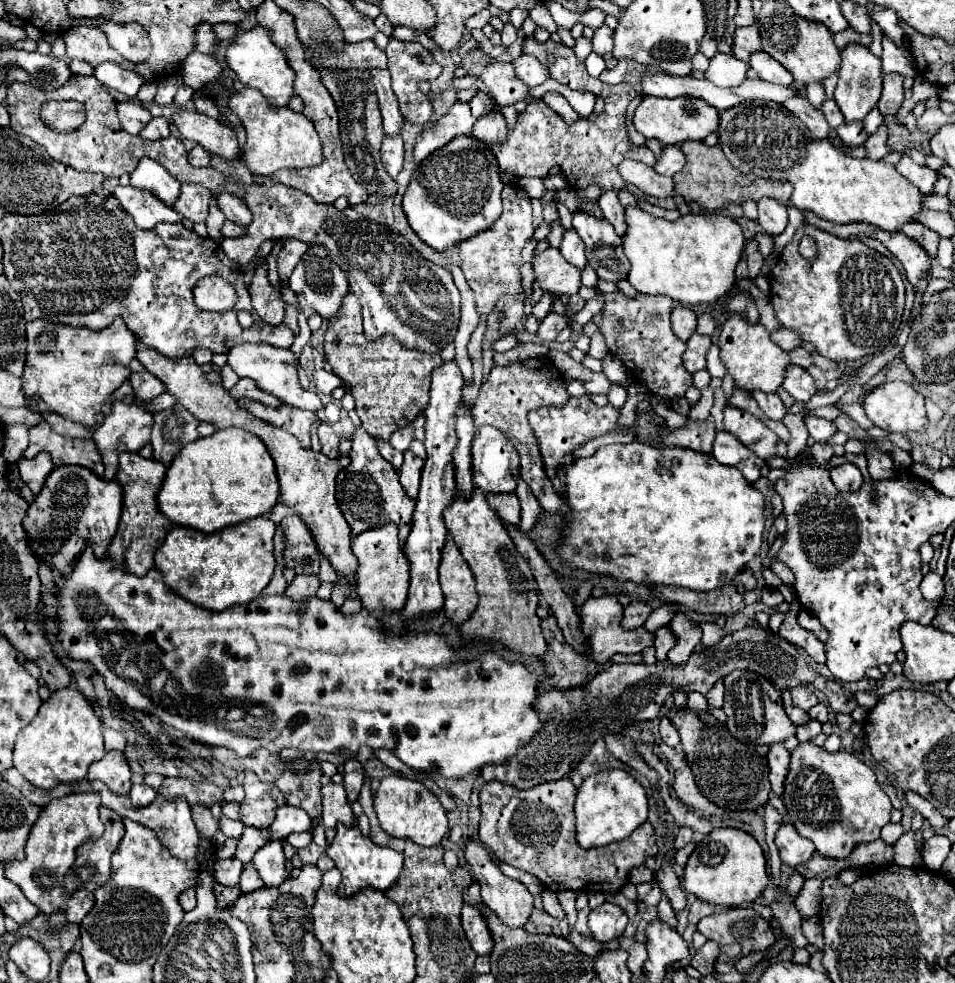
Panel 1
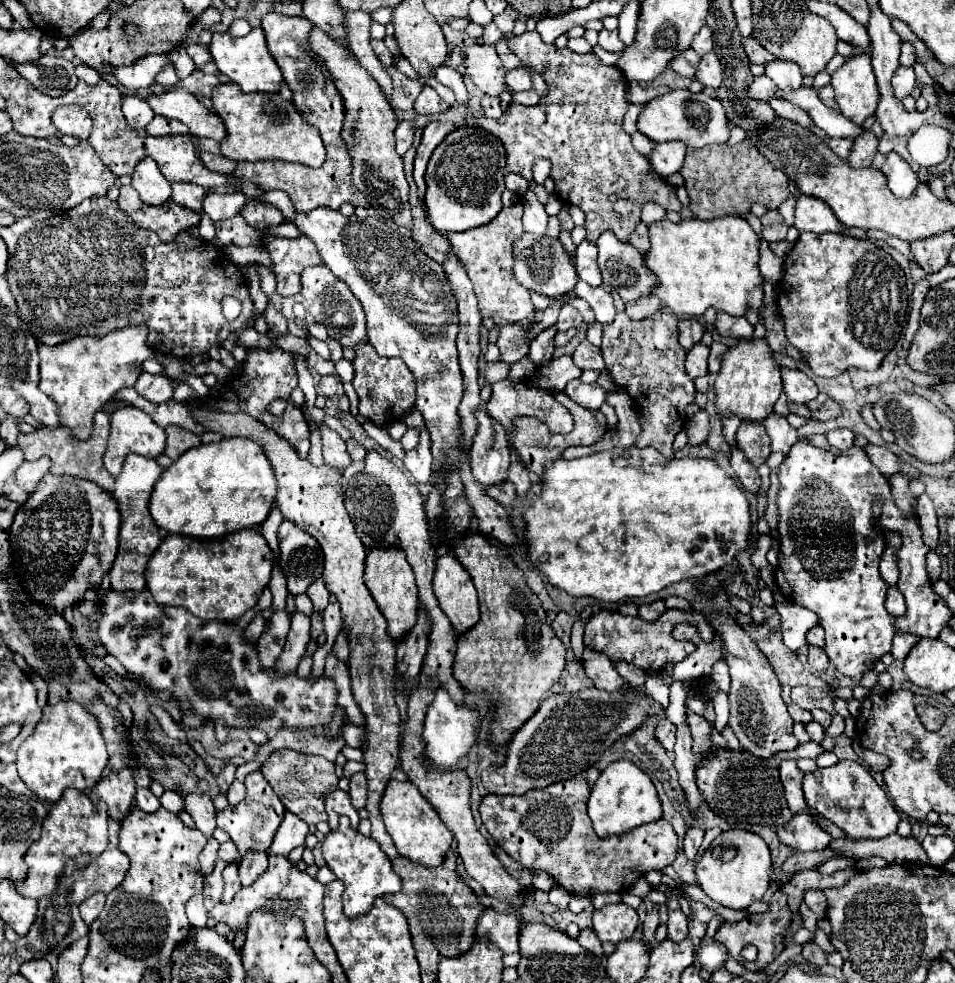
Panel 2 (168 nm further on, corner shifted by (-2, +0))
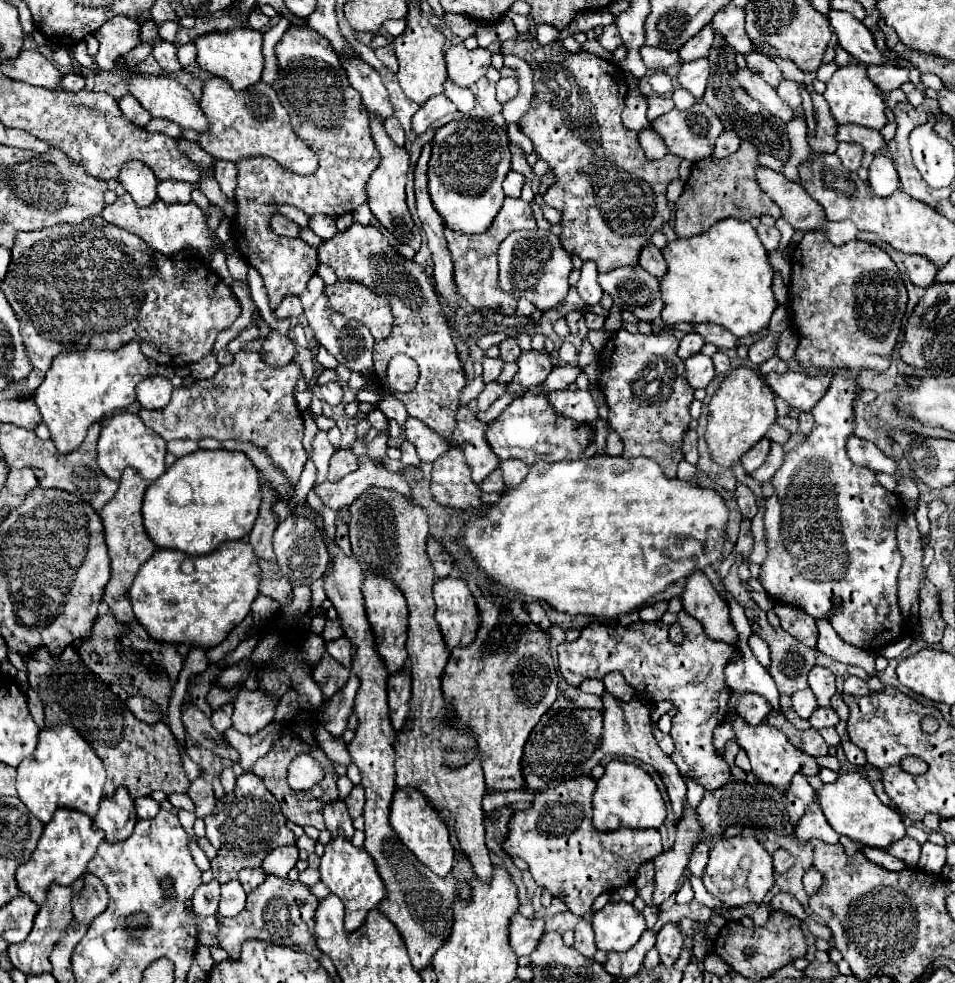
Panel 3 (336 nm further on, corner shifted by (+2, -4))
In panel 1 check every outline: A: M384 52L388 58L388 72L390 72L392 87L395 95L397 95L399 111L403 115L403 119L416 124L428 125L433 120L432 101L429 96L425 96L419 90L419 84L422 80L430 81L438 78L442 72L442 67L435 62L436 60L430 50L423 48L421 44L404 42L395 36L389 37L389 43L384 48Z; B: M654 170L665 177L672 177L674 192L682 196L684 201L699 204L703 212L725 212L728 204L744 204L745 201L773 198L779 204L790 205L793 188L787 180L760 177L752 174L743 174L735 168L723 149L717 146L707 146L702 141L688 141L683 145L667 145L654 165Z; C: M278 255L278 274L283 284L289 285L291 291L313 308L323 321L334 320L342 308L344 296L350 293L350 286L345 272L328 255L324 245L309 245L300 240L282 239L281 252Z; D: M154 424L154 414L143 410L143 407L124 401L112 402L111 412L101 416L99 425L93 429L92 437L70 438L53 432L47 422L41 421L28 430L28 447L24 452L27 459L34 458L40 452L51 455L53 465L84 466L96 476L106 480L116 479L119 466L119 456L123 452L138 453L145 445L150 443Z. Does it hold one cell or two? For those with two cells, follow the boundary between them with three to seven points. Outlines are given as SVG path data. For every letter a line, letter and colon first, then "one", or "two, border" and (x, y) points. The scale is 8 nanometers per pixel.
A: one
B: two, border (680, 145), (685, 157), (685, 163), (672, 177)
C: two, border (310, 245), (293, 268), (287, 283)
D: two, border (92, 437), (101, 457), (103, 476)

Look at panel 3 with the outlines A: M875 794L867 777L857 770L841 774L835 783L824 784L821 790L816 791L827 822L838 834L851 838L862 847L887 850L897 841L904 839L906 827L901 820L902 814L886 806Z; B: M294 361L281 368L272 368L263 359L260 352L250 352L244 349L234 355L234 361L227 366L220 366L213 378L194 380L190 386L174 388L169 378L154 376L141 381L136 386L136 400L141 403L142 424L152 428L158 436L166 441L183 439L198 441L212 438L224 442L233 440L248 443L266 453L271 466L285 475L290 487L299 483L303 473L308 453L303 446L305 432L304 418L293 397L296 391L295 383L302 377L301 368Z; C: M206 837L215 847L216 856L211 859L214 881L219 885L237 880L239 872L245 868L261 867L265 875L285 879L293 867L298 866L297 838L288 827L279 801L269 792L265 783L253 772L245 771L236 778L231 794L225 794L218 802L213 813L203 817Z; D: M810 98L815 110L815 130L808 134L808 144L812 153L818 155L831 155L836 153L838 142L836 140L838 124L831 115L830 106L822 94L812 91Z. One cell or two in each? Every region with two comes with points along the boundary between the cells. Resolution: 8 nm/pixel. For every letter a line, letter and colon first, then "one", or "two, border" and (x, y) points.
A: one
B: two, border (174, 388), (170, 400), (164, 407), (159, 409), (142, 408)
C: two, border (294, 846), (275, 847), (262, 860), (260, 866)
D: one

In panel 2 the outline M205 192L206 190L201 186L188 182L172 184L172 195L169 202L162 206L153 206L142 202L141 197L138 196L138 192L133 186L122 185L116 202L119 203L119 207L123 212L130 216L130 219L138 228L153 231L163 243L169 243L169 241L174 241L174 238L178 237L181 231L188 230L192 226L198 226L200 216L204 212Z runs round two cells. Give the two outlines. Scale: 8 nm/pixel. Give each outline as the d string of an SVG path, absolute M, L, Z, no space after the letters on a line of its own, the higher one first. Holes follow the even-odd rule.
M188 182L176 183L172 184L170 199L175 204L178 204L178 206L187 208L189 211L193 211L195 214L201 216L204 212L203 201L206 197L205 192L206 190L195 184Z
M130 185L120 187L116 202L138 228L153 231L163 243L174 241L181 231L198 226L200 222L200 215L178 206L171 199L162 206L145 204Z

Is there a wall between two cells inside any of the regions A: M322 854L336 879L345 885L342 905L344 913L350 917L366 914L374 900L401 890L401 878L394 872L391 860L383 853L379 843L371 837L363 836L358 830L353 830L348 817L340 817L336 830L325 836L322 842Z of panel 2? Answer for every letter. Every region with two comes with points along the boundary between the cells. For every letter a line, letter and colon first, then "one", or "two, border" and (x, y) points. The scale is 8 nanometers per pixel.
A: one

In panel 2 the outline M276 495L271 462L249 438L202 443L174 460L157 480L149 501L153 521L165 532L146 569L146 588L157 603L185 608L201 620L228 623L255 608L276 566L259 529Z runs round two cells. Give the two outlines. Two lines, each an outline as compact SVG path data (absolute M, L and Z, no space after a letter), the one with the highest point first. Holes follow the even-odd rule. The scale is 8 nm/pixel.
M223 438L218 442L202 443L190 448L164 470L153 487L149 509L151 517L162 531L200 539L216 539L242 530L259 528L276 503L277 483L275 473L265 452L249 438Z
M243 528L216 539L200 539L182 534L165 533L161 545L149 557L146 569L146 588L157 603L185 608L201 620L233 623L257 606L263 589L270 585L276 560L259 528Z

